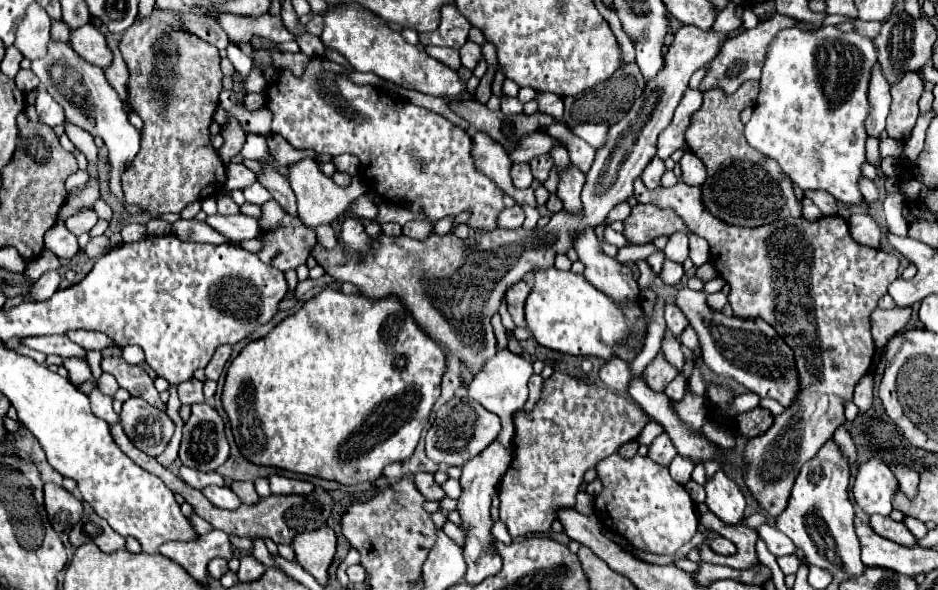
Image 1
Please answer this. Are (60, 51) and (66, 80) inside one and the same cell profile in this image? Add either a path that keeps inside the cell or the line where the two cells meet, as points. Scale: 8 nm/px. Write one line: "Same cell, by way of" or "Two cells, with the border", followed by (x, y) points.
Same cell, by way of (66, 67)

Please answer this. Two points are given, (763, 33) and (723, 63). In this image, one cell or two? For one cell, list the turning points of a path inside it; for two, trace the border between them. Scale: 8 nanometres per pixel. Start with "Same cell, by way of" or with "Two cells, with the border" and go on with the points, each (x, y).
Same cell, by way of (746, 55)

